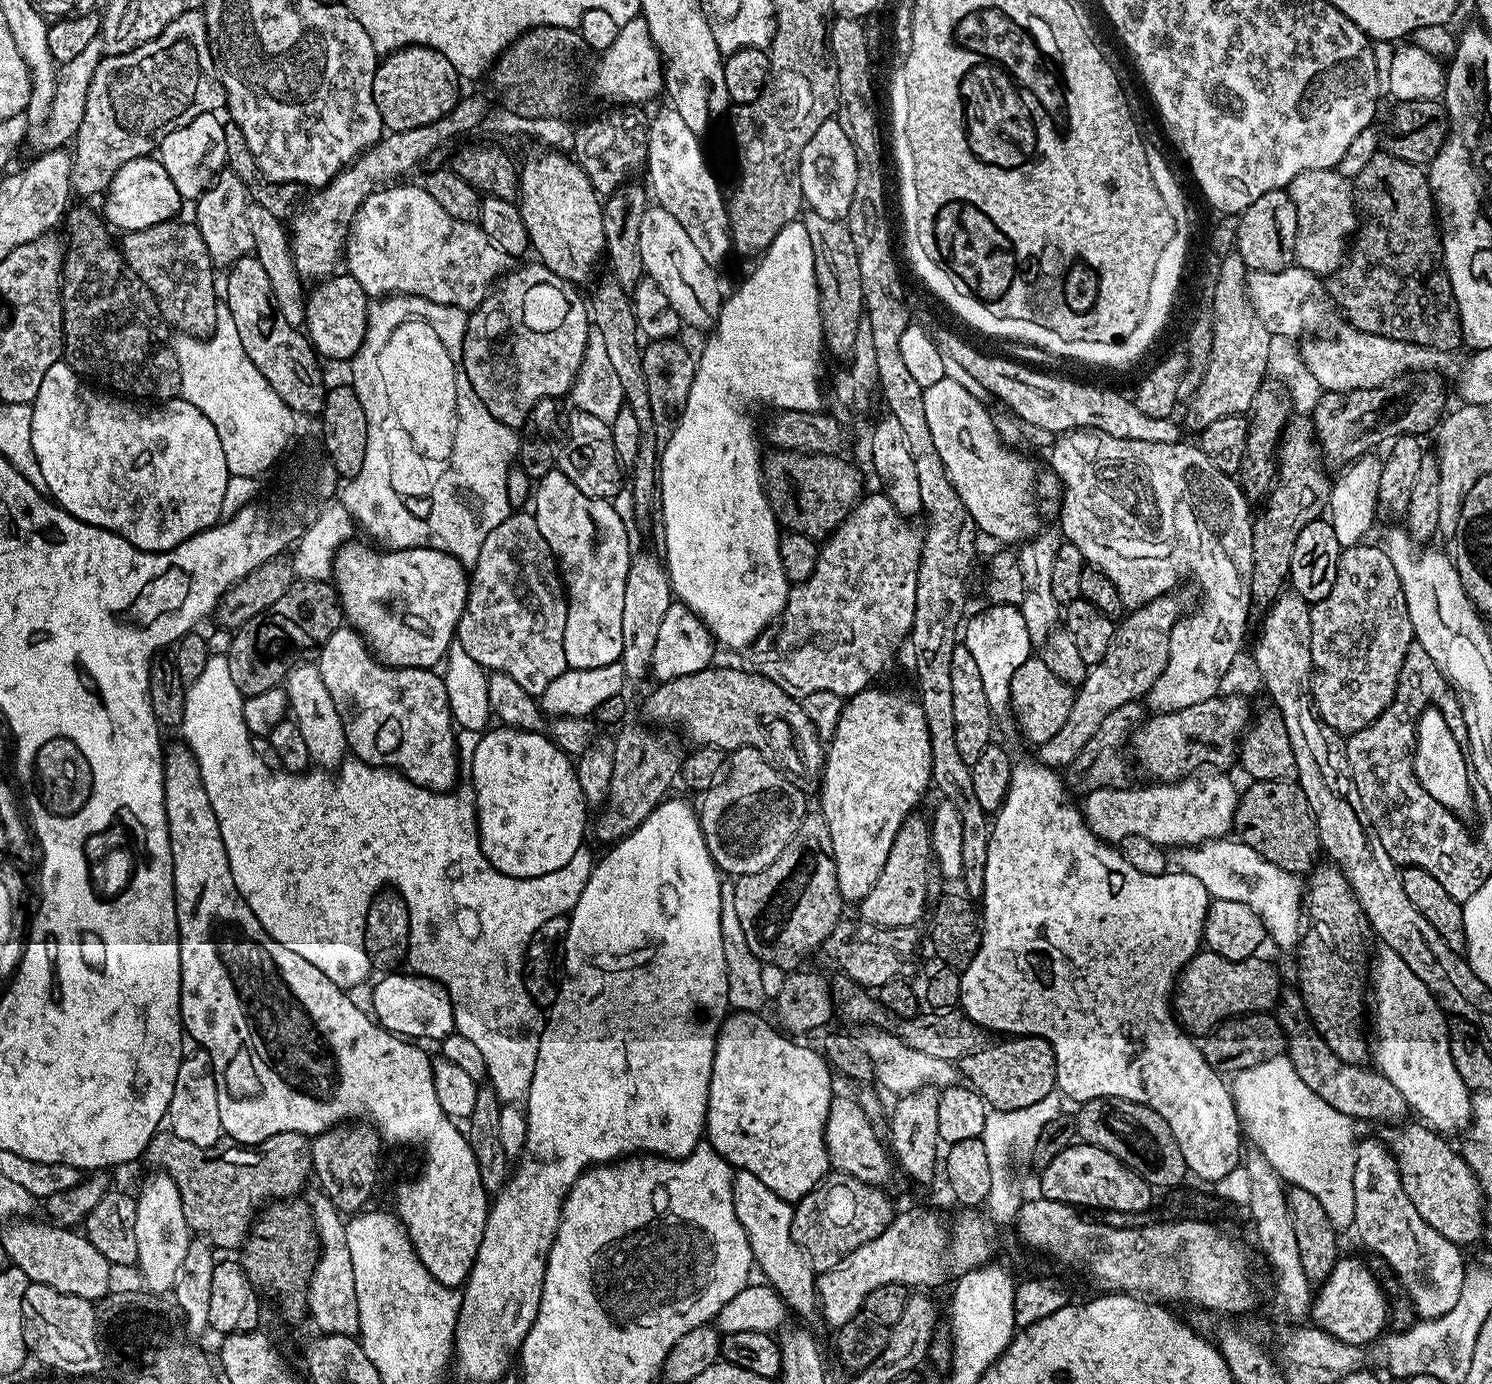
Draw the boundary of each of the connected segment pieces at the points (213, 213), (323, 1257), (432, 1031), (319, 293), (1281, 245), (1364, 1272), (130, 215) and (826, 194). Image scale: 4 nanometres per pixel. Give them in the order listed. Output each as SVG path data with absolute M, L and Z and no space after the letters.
M223 171L216 181L195 201L196 217L194 223L206 242L213 265L217 269L227 270L243 256L251 256L256 250L254 222L248 217L250 193L242 178L230 171Z
M313 1188L304 1198L320 1239L320 1257L308 1283L308 1316L320 1327L321 1333L355 1337L360 1323L358 1298L354 1294L354 1266L350 1266L350 1250L346 1246L346 1222L320 1189Z
M396 970L391 974L381 975L384 977L373 986L370 1012L376 1023L381 1028L396 1030L399 1029L400 1016L412 1016L413 1026L420 1028L421 1034L428 1040L443 1042L448 1036L453 1035L456 1032L456 1023L452 999L446 989L429 976L403 976L402 973L403 971Z
M333 274L319 281L313 288L316 289L309 291L306 296L303 322L312 347L325 361L351 361L366 336L370 297L364 293L362 286L358 286L356 279L347 274Z
M1287 189L1262 194L1239 215L1236 252L1249 271L1277 273L1295 263L1297 244L1297 207Z
M1341 1255L1334 1271L1315 1293L1310 1320L1321 1331L1338 1338L1338 1342L1368 1346L1371 1340L1379 1341L1389 1327L1388 1300L1375 1274L1358 1257Z
M155 155L139 156L126 162L114 174L106 193L102 216L113 229L120 228L121 233L146 230L162 222L173 219L182 207L180 191L170 182L166 166Z
M833 118L822 122L814 130L814 138L806 142L800 159L800 177L805 205L811 211L822 214L822 218L843 221L854 202L854 182L858 182L856 151L842 128L839 120Z

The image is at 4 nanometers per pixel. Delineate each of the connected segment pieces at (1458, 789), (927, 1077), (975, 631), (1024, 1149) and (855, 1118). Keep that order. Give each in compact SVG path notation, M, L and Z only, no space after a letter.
M1436 706L1425 707L1414 724L1416 734L1415 774L1424 791L1428 792L1448 811L1468 822L1472 820L1471 817L1476 810L1476 802L1470 786L1468 758L1463 745L1460 746L1445 716L1438 709L1432 707Z
M865 1025L855 1033L857 1042L866 1053L871 1072L873 1070L877 1082L886 1091L899 1098L928 1087L941 1090L959 1083L959 1067L953 1061L933 1058L930 1054L914 1050L913 1047L906 1046L895 1031L886 1029L879 1025Z
M992 604L985 612L969 619L962 628L962 642L970 650L978 670L982 674L982 687L986 690L986 702L990 702L993 717L1009 715L1012 699L1010 682L1022 666L1033 655L1034 645L1026 631L1026 618L1022 618L1019 607L1014 604Z
M1059 1091L1046 1094L1039 1102L1031 1106L1022 1107L1021 1110L998 1111L989 1109L985 1116L984 1130L980 1139L986 1146L986 1158L990 1165L990 1194L986 1201L986 1210L989 1219L996 1223L1011 1225L1020 1212L1023 1204L1022 1190L1014 1180L1014 1162L1016 1158L1032 1154L1036 1149L1038 1138L1047 1123L1062 1114L1063 1097Z
M837 1095L830 1106L824 1131L829 1165L835 1171L850 1174L866 1185L884 1186L892 1168L894 1170L894 1164L890 1159L889 1149L884 1140L884 1144L880 1141L876 1128L877 1125L863 1112L856 1098L851 1095L850 1097Z

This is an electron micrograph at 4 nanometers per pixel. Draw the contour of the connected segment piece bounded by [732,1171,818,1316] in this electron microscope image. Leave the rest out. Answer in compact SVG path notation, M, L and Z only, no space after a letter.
M737 1171L732 1177L732 1197L734 1198L734 1214L738 1214L738 1222L742 1230L746 1230L746 1238L750 1242L752 1260L760 1267L765 1281L784 1299L785 1305L793 1313L808 1316L818 1308L818 1276L807 1256L792 1241L792 1209L787 1200L778 1198L766 1182L754 1178L754 1174Z

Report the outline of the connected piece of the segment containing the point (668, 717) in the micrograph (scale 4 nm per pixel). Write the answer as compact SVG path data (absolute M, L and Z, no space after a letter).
M709 666L698 670L698 674L686 674L659 683L656 689L645 698L644 705L640 708L645 722L648 724L677 724L693 740L692 744L696 746L708 745L723 750L753 748L766 757L773 755L772 732L784 732L776 744L777 757L775 756L775 759L778 761L779 767L793 781L819 781L824 770L826 748L820 735L814 730L810 718L806 718L803 703L797 697L786 694L786 690L782 690L772 680L767 680L755 670L743 672L740 668L716 667Z

